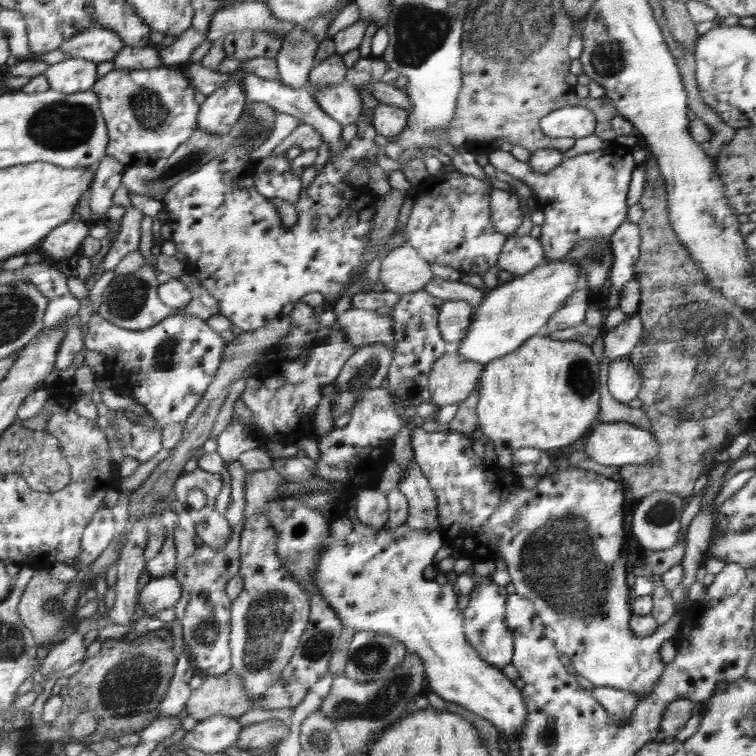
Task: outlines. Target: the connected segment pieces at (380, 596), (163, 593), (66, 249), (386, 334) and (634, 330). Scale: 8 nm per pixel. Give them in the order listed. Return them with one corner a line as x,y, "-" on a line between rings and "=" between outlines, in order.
406,524
395,529
380,528
374,534
360,534
352,531
342,540
336,539
331,533
322,543
320,559
314,569
314,586
322,601
336,610
344,627
352,628
354,632
374,631
384,632
404,644
407,652
417,653
426,664
426,680
429,680
428,691
438,694
440,698
460,704
490,721
498,730
503,732
506,741
510,735
519,740
520,731
527,722
529,710
525,704
523,694
514,682
501,669
491,665
480,656
469,642
466,642
462,632
462,614
458,610
458,598
440,598
446,596
446,588
434,580
424,580
424,568
432,562
434,554
444,547
444,536
439,530
427,532
414,529
=
173,575
153,577
139,592
140,608
155,617
162,609
176,605
181,592
182,586
=
80,217
75,218
62,223
52,231
44,240
42,248
48,256
61,262
78,250
78,246
86,236
88,236
88,224
84,224
=
350,307
337,317
338,329
346,334
353,347
361,348
368,344
384,344
395,347
393,319
391,315
379,316
373,310
=
637,314
626,319
615,328
604,330
604,358
608,363
627,358
638,345
643,327

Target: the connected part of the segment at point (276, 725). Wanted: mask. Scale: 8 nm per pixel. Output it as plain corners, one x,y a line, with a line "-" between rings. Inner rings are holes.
269,719
243,727
234,745
244,749
262,749
270,743
280,742
288,734
289,726
282,720

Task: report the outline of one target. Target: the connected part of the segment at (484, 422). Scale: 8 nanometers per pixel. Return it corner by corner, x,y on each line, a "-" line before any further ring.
539,333
515,352
485,365
477,384
476,407
478,434
490,438
498,455
497,464
510,469
510,457
522,448
550,450
578,442
596,420
598,414
598,360
580,341
553,340

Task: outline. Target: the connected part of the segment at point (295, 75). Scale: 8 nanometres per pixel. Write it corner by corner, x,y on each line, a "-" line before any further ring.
330,11
316,19
290,25
276,57
282,84
298,89
308,82
308,75
314,68
316,50
320,42
327,38
326,32
334,18
334,13

